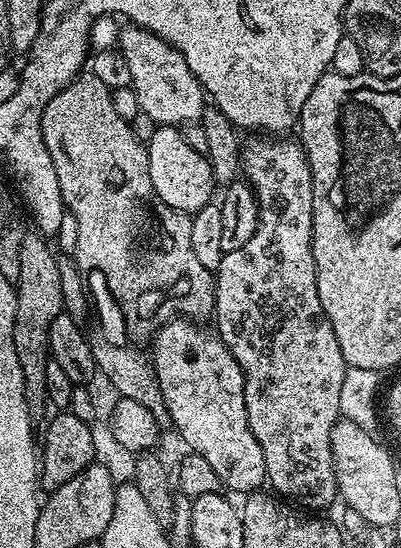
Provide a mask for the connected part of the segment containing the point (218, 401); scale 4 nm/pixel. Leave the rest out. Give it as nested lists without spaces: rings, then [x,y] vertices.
[[[171,319],[168,323],[160,324],[159,332],[155,334],[153,340],[150,342],[151,353],[149,349],[149,360],[151,366],[155,369],[157,375],[157,383],[161,387],[161,399],[165,403],[167,408],[167,414],[171,420],[173,429],[179,432],[181,440],[187,444],[186,448],[190,452],[201,455],[201,459],[205,459],[205,463],[209,463],[209,467],[213,467],[213,471],[219,477],[220,486],[232,489],[233,492],[239,493],[238,495],[246,495],[253,493],[264,488],[265,482],[267,481],[267,472],[265,471],[265,459],[261,455],[261,447],[257,443],[257,439],[253,439],[253,431],[249,427],[249,419],[247,418],[247,412],[245,411],[245,395],[243,394],[243,372],[241,367],[237,363],[237,359],[233,359],[233,355],[225,347],[225,343],[220,339],[210,328],[205,329],[204,324],[196,323],[191,319]]]

